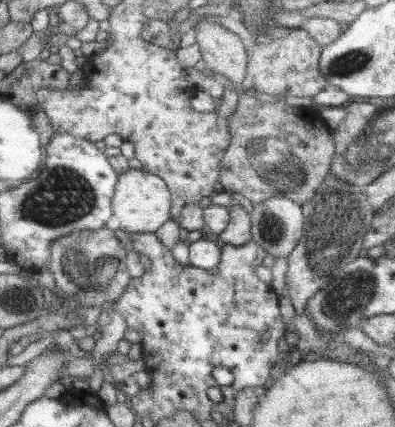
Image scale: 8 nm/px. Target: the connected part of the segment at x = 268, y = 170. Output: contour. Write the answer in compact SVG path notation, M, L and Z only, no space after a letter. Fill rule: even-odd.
M242 93L232 118L228 118L228 130L232 141L226 149L220 165L219 181L229 193L236 192L248 198L252 204L262 203L270 197L288 197L298 205L308 203L324 179L331 173L332 158L336 153L334 131L320 120L316 108L291 107L284 101L263 103L256 93Z

